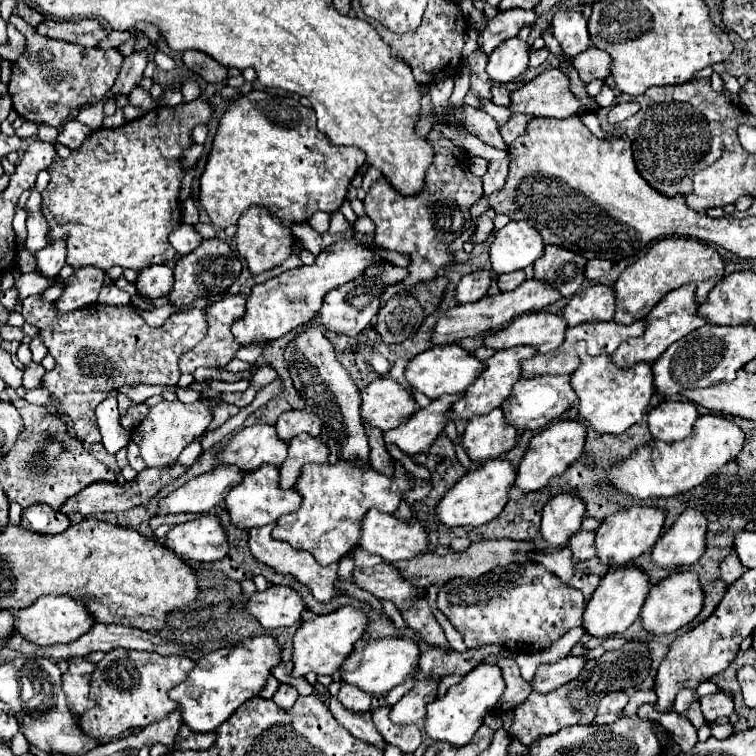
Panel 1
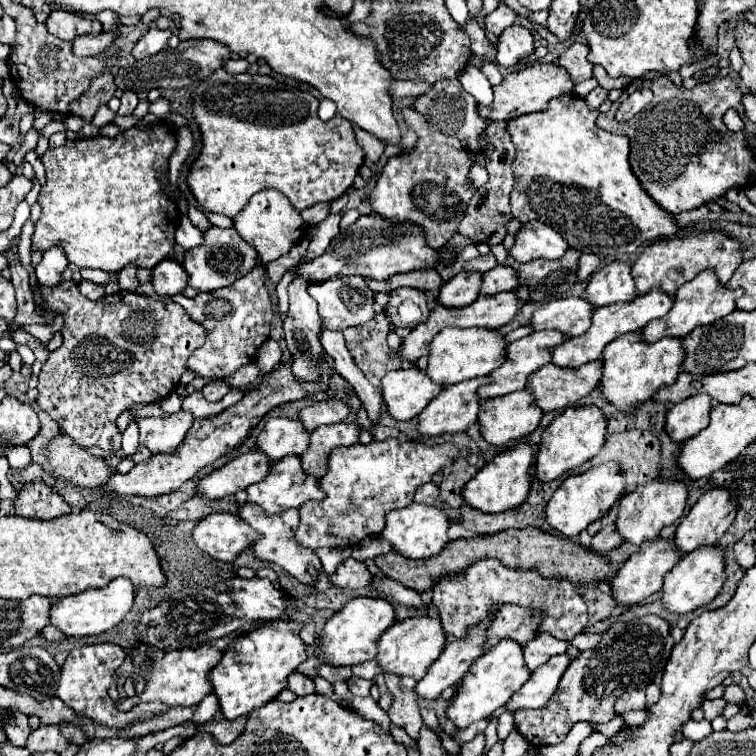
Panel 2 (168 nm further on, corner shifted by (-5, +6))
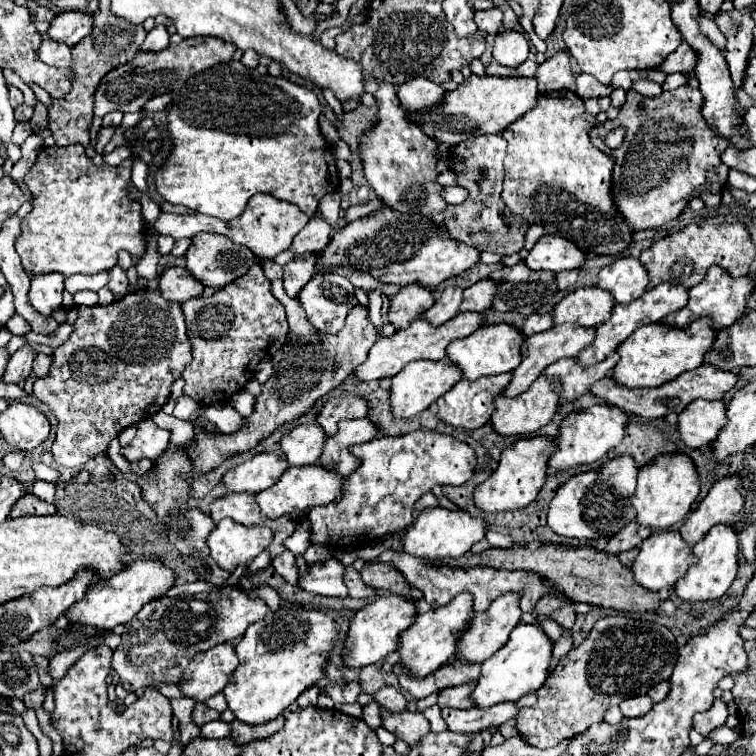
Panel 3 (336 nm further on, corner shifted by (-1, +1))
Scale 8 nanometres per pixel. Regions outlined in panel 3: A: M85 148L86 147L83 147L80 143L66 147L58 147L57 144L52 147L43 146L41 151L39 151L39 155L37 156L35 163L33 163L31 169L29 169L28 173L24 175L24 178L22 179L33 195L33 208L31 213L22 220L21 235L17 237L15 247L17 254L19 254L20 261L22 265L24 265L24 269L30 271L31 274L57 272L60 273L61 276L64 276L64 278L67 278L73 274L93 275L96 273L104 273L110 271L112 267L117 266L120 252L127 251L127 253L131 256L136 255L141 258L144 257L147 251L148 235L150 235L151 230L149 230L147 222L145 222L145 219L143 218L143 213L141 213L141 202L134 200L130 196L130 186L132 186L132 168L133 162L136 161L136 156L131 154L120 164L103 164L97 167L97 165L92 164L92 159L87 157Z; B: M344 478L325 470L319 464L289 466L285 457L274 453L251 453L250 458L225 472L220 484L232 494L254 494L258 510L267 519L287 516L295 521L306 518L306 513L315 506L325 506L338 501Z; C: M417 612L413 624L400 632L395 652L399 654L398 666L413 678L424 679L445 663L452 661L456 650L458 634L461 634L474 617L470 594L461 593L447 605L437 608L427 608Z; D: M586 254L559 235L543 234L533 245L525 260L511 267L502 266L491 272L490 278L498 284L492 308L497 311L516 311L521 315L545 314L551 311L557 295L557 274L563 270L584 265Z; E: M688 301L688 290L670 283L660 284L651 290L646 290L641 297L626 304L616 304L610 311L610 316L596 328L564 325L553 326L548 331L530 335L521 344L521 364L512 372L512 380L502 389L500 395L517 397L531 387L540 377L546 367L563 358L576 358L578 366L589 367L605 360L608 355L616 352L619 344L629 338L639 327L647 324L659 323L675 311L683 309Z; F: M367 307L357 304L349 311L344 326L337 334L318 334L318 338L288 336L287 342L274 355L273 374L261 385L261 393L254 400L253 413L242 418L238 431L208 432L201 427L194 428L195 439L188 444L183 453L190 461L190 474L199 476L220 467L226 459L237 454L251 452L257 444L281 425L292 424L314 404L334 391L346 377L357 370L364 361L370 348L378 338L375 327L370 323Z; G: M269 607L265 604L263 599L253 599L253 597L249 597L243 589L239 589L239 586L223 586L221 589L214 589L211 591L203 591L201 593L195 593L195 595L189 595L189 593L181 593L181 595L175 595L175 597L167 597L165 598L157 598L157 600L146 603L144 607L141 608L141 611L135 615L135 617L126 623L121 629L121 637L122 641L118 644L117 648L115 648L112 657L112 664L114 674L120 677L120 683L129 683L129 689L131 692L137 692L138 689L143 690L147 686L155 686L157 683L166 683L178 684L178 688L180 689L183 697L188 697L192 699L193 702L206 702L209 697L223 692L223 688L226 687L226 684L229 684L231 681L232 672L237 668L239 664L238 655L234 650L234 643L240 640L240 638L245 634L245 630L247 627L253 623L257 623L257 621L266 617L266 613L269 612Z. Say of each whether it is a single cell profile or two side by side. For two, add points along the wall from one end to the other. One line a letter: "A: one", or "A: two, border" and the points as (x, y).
A: one
B: two, border (289, 466), (274, 483), (254, 494)
C: one
D: two, border (524, 260), (524, 263), (530, 269), (553, 270), (557, 273)
E: two, border (594, 328), (592, 340), (576, 357)
F: one
G: two, border (233, 643), (231, 641), (220, 642), (198, 652), (182, 671), (177, 681), (178, 683)

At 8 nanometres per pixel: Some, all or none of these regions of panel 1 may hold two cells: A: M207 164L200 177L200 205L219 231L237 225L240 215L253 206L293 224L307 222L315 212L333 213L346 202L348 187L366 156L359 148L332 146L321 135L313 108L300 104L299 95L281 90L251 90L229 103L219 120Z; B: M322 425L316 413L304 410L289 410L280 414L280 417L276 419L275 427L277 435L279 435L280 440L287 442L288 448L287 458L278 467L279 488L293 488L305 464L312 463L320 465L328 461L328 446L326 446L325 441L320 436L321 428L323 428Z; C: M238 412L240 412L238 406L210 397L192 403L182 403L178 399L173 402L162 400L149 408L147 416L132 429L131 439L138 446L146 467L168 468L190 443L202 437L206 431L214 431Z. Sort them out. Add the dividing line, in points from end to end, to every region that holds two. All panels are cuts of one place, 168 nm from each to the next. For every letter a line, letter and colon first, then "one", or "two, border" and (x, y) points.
A: one
B: two, border (319, 436), (312, 436), (302, 432), (295, 435), (287, 443)
C: two, border (221, 402), (212, 409), (212, 419), (207, 430)

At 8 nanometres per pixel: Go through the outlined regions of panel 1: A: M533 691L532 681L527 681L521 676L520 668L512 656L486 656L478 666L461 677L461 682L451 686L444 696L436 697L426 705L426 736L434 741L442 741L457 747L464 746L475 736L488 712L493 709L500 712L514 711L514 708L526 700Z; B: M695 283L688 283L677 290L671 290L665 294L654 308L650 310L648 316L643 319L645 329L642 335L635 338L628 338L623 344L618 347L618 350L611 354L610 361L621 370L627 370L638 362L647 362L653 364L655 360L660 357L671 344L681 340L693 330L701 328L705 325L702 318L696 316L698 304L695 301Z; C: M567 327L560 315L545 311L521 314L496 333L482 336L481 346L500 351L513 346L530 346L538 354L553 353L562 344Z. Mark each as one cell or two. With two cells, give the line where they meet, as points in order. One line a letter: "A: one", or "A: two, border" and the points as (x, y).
A: two, border (481, 663), (494, 664), (501, 672), (504, 686), (494, 705), (495, 708)
B: one
C: one

